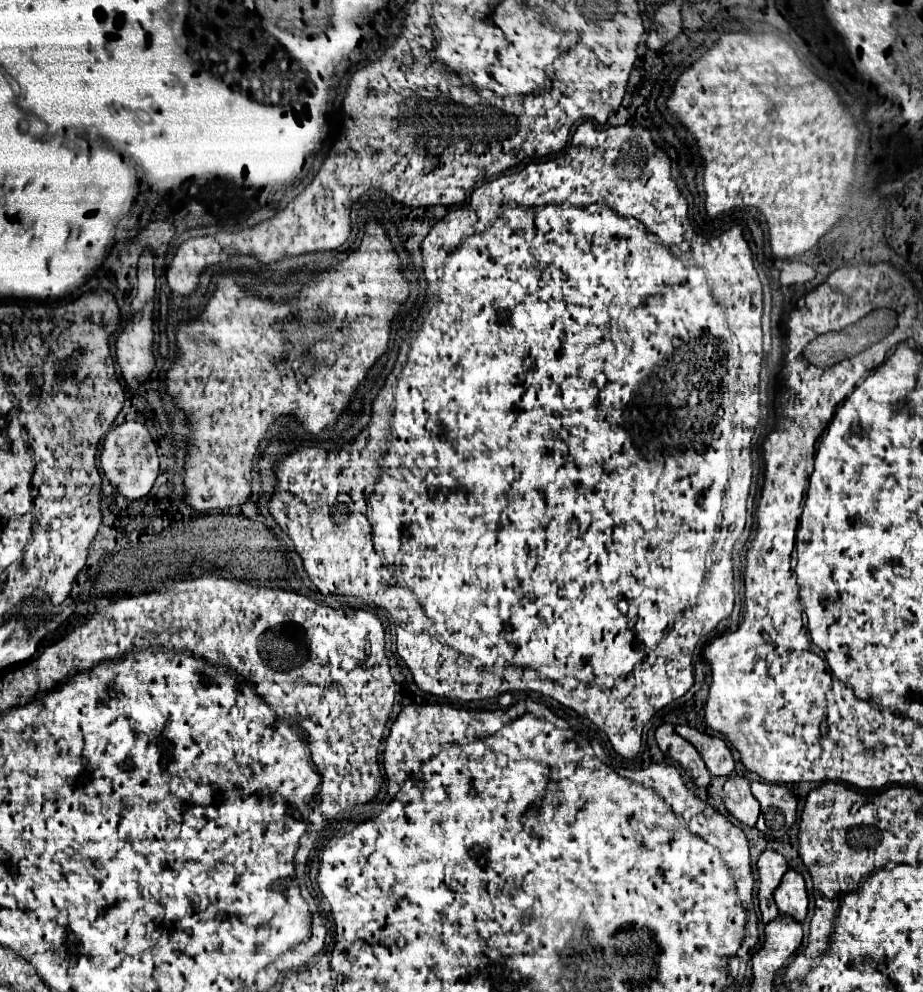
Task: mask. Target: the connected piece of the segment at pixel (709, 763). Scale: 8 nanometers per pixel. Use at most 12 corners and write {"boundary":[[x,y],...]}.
{"boundary":[[690,726],[674,730],[698,750],[712,776],[734,770],[722,738]]}

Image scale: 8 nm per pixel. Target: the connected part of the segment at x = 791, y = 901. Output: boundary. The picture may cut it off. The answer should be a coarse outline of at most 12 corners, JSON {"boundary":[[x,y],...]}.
{"boundary":[[788,870],[776,888],[780,916],[804,922],[808,894],[804,878]]}

